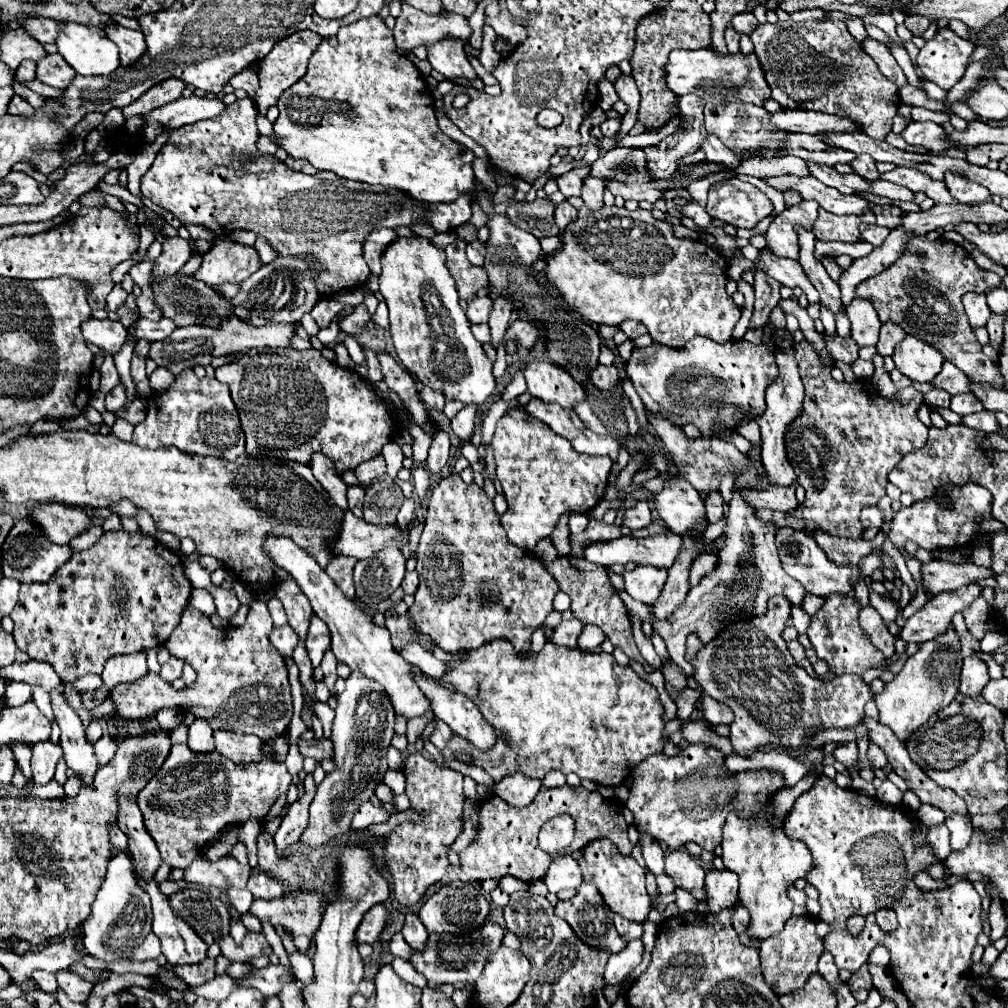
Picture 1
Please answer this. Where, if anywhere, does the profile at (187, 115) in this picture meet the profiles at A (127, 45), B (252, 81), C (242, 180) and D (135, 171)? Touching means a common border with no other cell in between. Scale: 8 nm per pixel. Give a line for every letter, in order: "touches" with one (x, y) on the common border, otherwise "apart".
A: apart
B: apart
C: touches (193, 122)
D: touches (153, 141)

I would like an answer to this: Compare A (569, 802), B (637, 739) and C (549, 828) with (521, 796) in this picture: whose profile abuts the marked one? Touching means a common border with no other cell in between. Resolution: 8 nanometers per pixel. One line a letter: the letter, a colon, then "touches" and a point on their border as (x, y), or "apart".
A: touches (516, 806)
B: touches (519, 772)
C: apart

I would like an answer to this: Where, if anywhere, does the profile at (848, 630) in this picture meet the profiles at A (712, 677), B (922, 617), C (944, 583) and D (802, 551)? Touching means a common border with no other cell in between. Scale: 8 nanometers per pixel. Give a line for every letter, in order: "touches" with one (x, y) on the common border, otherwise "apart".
A: touches (849, 673)
B: apart
C: apart
D: touches (838, 593)

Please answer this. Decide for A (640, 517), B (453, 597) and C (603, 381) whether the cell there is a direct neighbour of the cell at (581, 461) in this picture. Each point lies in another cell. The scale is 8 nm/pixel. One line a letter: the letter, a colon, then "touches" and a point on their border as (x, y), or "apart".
A: apart
B: touches (510, 540)
C: apart

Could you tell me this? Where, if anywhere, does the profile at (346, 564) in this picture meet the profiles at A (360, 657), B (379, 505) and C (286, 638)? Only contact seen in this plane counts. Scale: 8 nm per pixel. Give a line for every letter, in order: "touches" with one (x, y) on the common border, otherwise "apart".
A: touches (337, 585)
B: apart
C: apart

